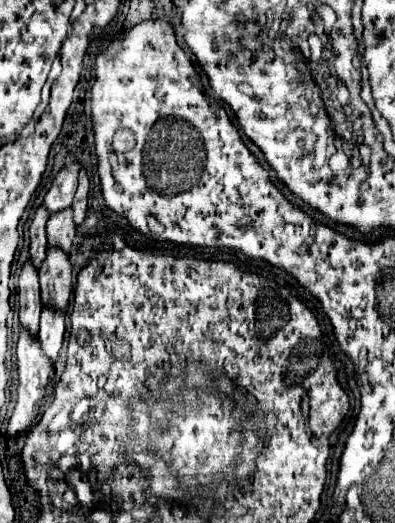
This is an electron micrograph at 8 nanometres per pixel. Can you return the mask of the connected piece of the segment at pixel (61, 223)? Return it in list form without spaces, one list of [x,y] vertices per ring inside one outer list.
[[[65,208],[61,212],[55,212],[47,222],[47,242],[49,242],[49,246],[59,244],[65,252],[69,252],[73,238],[75,238],[73,210]]]

